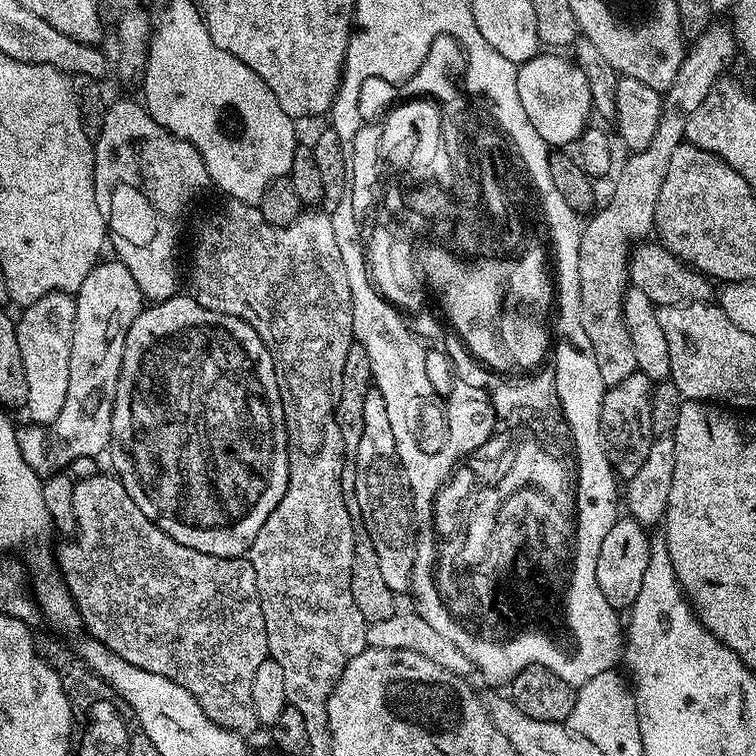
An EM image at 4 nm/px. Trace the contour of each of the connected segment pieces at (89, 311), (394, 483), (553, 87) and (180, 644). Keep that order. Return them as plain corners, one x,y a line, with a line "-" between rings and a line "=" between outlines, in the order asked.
118,258
101,259
82,278
80,287
75,289
76,310
74,312
74,338
70,346
70,386
66,386
66,403
50,425
52,436
44,436
45,429
39,424
29,423
28,428
21,427
16,433
18,450
22,450
22,458
42,478
47,478
61,470
67,469
76,460
87,460
99,457
99,452
109,447
112,442
112,411
118,390
118,378
122,366
122,354
126,350
126,334
130,326
134,326
134,318
143,312
146,301
142,290
138,290
138,282
134,282
134,274
126,270
126,266
=
377,390
366,394
366,407
362,413
362,442
358,442
354,460
354,490
358,494
358,506
362,506
362,522
370,534
370,542
374,542
374,550
378,550
378,567
382,569
386,586
390,586
392,592
407,593
410,589
417,537
416,520
412,511
412,487
406,478
404,467
400,465
398,446
394,442
394,430
390,427
390,412
386,410
386,402
=
544,50
517,67
518,95
522,107
526,109
526,118
530,118
534,130
553,149
575,145
589,127
588,115
593,115
590,82
575,59
564,57
552,50
=
93,474
75,481
76,489
72,495
74,502
74,518
76,519
76,531
69,544
59,545
58,571
64,577
64,585
72,595
76,604
76,611
82,624
88,627
88,636
91,639
102,642
114,654
118,654
126,662
138,666
142,670
150,670
150,674
162,674
162,678
170,678
170,682
178,682
185,690
190,690
202,706
202,710
218,726
227,728
230,732
249,734
258,728
258,721
254,714
254,702
250,698
250,686
254,686
254,674
258,666
269,659
268,643
266,642
266,622
262,618
262,606
258,598
258,586
256,585
256,571
252,563
244,556
215,556
214,554
202,554
198,550
190,550
190,546
182,546
182,542
174,542
170,534
162,531
156,523
134,503
134,498
126,494
126,486
112,474
100,476

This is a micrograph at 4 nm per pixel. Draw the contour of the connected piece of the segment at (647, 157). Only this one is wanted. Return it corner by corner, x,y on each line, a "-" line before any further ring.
713,22
704,29
699,38
691,41
690,47
685,51
682,66
678,66
678,75
662,94
658,130
654,130
654,138
650,138
650,146
646,146
646,150
631,153
629,161
626,162
619,177
618,186
614,186
610,190
609,196
612,197
609,198
608,205
600,213
597,211
591,217
593,220
589,224
587,221
583,225
578,246
578,290
580,291
578,323
587,347
594,352
594,358
598,362
598,374
602,374
605,389
620,387
626,378
630,378
638,370
634,358
634,342
630,342
630,330
626,330
624,321
624,293
630,287
629,255
637,242
653,235
658,193
662,191
662,181
666,179
666,166
670,166
670,157
674,154
677,146
685,143
684,131
686,122
690,122
690,114
694,114
694,110
698,110
702,98
706,98
706,94
710,94
710,86
714,86
714,82
725,75
724,67
735,56
738,56
736,33
729,25
727,28
724,24

